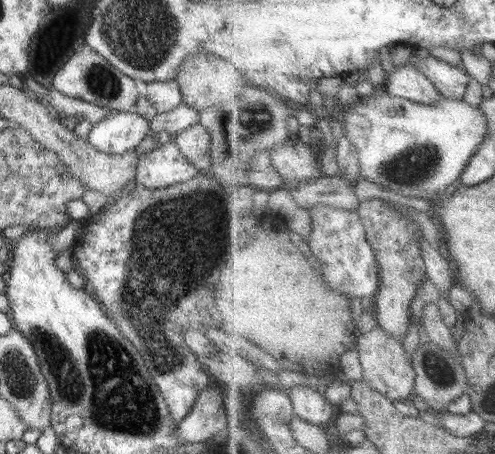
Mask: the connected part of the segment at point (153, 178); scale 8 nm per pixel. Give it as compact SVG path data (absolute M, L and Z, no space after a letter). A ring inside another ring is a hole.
M171 139L149 152L143 152L137 160L133 184L152 190L190 181L200 170L180 152Z

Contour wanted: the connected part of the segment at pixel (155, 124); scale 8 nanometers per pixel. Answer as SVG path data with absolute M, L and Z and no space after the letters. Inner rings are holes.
M181 104L174 110L169 110L153 117L150 120L149 132L155 134L164 130L164 132L168 132L173 137L183 130L198 125L200 122L200 111Z

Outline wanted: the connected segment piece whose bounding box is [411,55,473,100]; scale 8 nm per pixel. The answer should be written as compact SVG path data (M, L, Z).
M413 55L411 62L437 84L445 98L462 100L466 96L473 76L464 66L452 66L452 63L432 55L426 59Z

